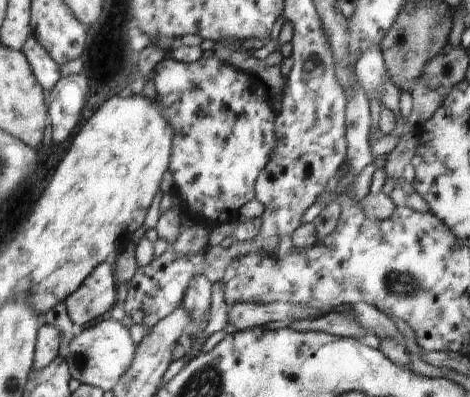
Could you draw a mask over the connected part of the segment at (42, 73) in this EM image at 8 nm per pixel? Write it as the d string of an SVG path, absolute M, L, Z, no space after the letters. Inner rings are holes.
M33 36L28 38L26 45L22 47L22 52L30 61L32 72L43 85L44 92L49 94L54 89L54 85L62 79L60 65L48 55L48 51L45 51Z

